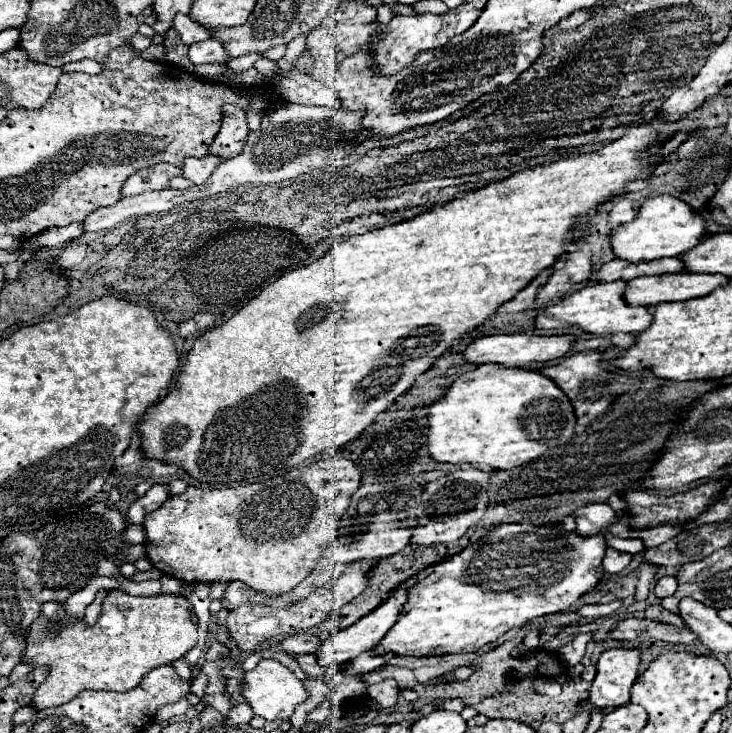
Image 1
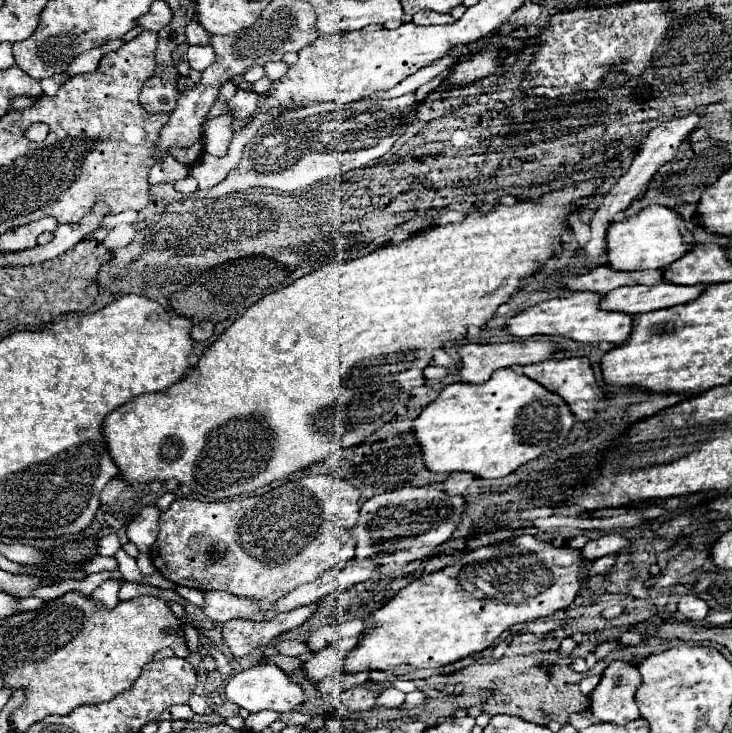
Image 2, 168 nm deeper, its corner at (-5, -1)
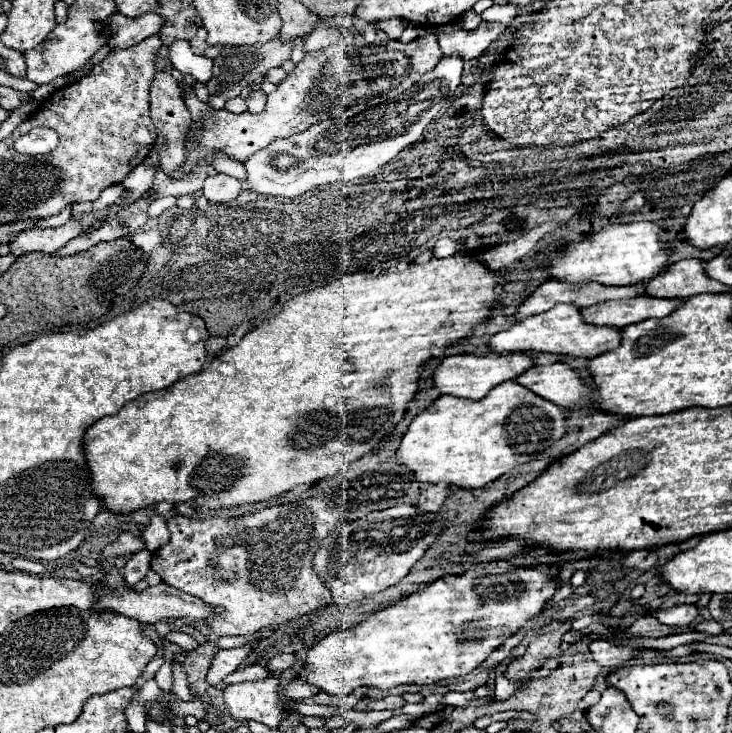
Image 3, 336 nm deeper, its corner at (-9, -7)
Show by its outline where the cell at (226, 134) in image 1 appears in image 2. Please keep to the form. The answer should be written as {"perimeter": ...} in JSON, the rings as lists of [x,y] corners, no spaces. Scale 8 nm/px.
{"perimeter":[[[238,89],[234,99],[228,101],[228,107],[232,109],[234,117],[250,117],[256,111],[256,101],[258,101],[258,95],[254,91]]]}

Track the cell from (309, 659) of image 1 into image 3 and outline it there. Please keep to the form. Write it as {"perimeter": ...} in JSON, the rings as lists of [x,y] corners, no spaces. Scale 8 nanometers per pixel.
{"perimeter":[[[248,665],[244,669],[238,669],[238,671],[230,673],[224,679],[224,683],[230,685],[230,683],[240,683],[240,681],[262,681],[262,679],[266,679],[270,675],[272,675],[272,671],[266,669],[266,667],[262,667],[262,665]]]}

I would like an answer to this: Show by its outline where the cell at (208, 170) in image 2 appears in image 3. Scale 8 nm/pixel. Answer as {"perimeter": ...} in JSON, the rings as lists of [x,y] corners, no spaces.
{"perimeter":[[[216,173],[216,175],[206,177],[204,189],[202,189],[204,197],[214,203],[228,203],[228,201],[236,199],[240,191],[242,191],[242,181],[236,177],[224,175],[224,173]]]}

